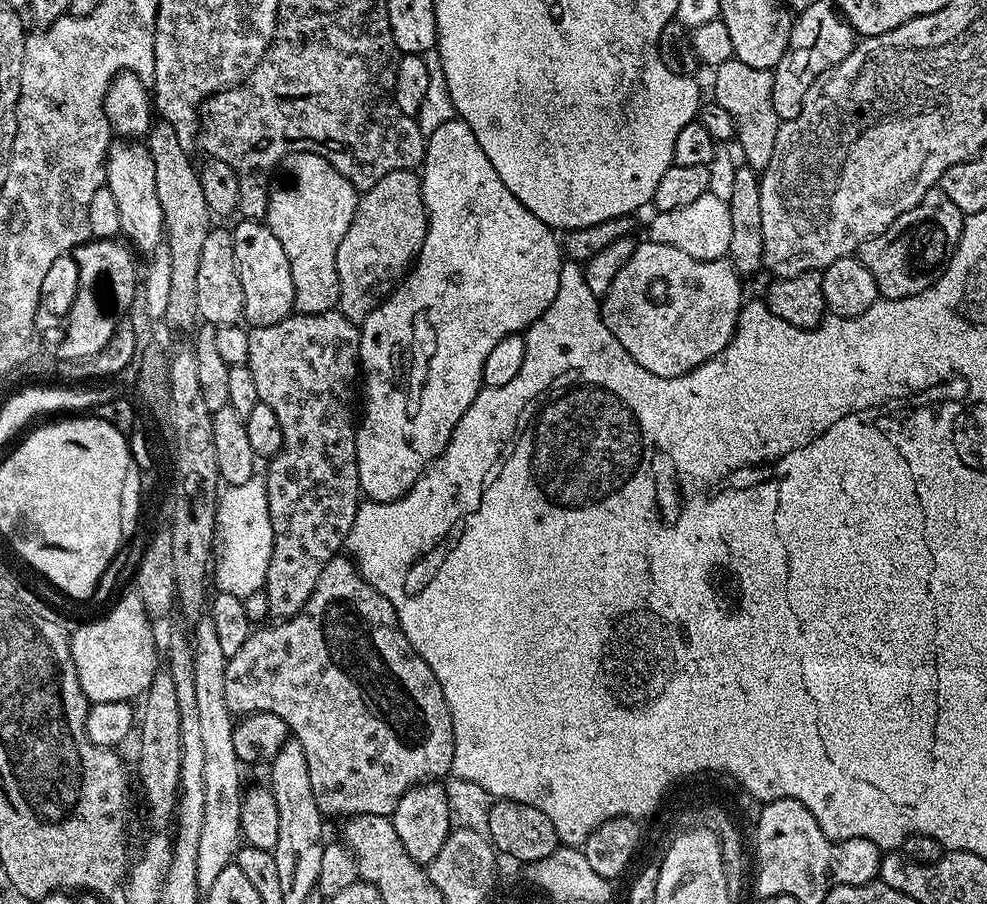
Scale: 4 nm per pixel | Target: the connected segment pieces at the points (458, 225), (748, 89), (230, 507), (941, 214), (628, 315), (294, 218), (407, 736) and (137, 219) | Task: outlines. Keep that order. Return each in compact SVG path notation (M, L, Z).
M462 119L451 120L445 122L443 126L438 126L438 130L434 130L434 134L426 137L426 147L424 149L424 163L422 165L422 175L420 176L420 185L422 186L422 194L424 195L424 208L428 211L428 229L426 230L426 238L420 247L420 253L408 273L389 296L380 303L379 306L370 313L368 317L359 325L360 330L360 358L358 361L359 371L362 373L362 400L364 396L364 417L361 415L358 420L356 430L356 457L358 458L358 478L360 479L361 493L367 499L377 500L378 502L390 502L398 500L405 496L414 486L414 482L418 482L418 478L426 471L428 465L433 464L448 447L450 438L454 434L454 426L458 426L458 418L462 418L462 414L466 414L466 410L470 410L470 402L474 402L474 398L479 394L484 383L482 378L482 366L486 366L486 354L490 354L490 350L494 350L494 346L498 346L498 342L502 342L502 338L514 336L523 333L528 327L536 321L536 319L546 310L546 306L550 306L550 302L554 302L554 294L558 294L558 274L562 263L562 244L558 239L557 233L548 225L544 224L538 218L534 218L534 214L530 214L530 210L526 210L526 206L522 206L522 202L518 202L518 198L514 198L514 194L510 194L510 190L506 190L506 182L502 182L502 178L498 178L498 170L494 170L494 165L490 163L490 158L486 158L486 150L482 150L482 146L478 146L478 138L474 138L474 130L470 130L470 126Z
M738 59L722 62L714 69L712 92L715 102L722 106L735 128L735 143L740 143L739 155L744 155L743 163L757 174L762 174L766 166L770 166L770 158L774 158L774 142L778 142L778 130L782 121L774 114L774 98L772 97L772 73L766 69L758 69Z
M259 475L242 482L242 486L229 484L219 493L216 526L218 559L214 564L215 587L226 594L234 594L241 598L263 589L266 570L270 566L274 534L270 526L266 486Z
M939 188L930 191L916 208L906 210L890 227L870 238L858 250L858 258L874 274L876 291L885 300L901 300L922 294L944 273L944 266L954 254L962 234L965 213L952 208L950 198Z
M648 240L637 243L634 254L630 254L630 262L626 262L626 266L618 270L614 282L610 282L610 290L606 290L600 300L600 317L638 366L646 366L650 374L674 378L702 366L732 341L742 303L740 284L741 277L736 275L727 258L690 258L690 254L682 254L682 250L674 246Z
M291 152L279 165L280 185L268 194L268 228L282 242L282 250L286 250L286 258L290 262L290 274L294 278L293 309L299 315L322 314L333 311L340 303L340 283L338 282L338 246L342 246L342 238L346 238L346 230L350 230L350 222L354 222L354 210L358 206L360 196L355 186L338 174L338 170L326 158L313 152Z
M338 554L318 574L318 586L314 586L314 594L302 606L302 610L289 620L269 623L267 626L257 627L246 638L246 643L238 654L228 657L226 666L226 706L237 717L243 718L250 712L265 712L278 714L282 722L286 722L289 733L298 742L302 742L302 750L306 754L306 766L310 770L310 786L314 790L314 802L318 802L320 811L325 817L340 816L351 818L353 816L387 816L391 817L394 806L398 806L398 798L406 794L416 784L436 782L440 776L448 776L452 771L454 762L454 730L448 703L444 697L442 686L436 677L436 668L428 663L410 646L406 634L400 629L394 606L374 586L364 581L355 563L347 555Z
M132 138L113 139L108 148L106 166L106 187L114 194L123 237L135 251L151 254L164 240L164 215L158 194L154 188L154 158L150 158L147 143Z

